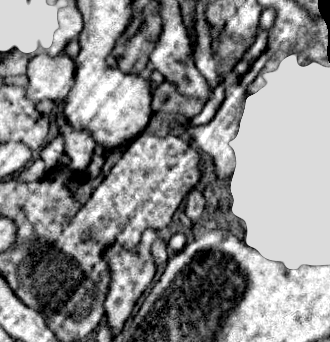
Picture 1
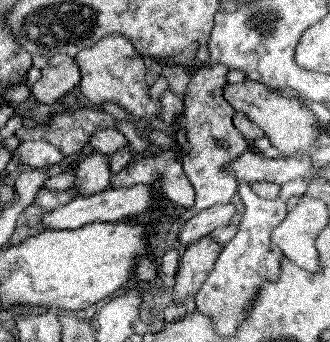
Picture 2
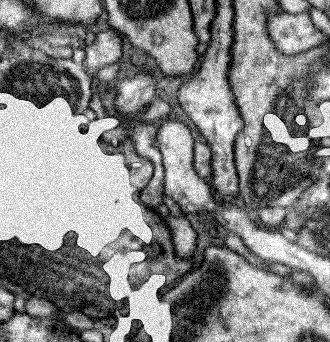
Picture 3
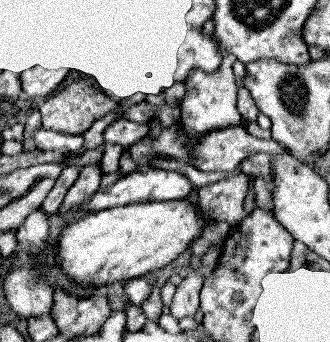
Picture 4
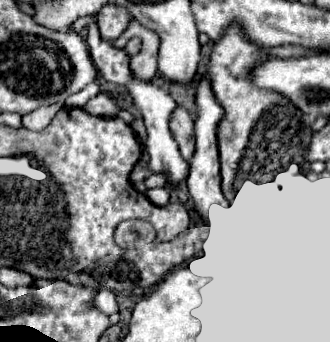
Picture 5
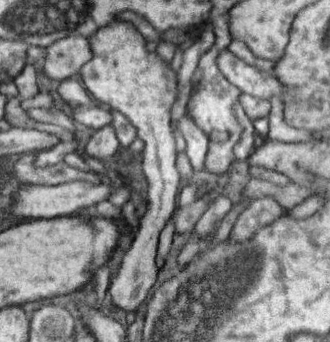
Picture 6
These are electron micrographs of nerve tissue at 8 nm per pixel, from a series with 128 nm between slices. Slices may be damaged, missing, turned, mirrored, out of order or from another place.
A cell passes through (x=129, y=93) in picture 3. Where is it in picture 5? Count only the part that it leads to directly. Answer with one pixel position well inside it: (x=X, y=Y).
(x=145, y=65)

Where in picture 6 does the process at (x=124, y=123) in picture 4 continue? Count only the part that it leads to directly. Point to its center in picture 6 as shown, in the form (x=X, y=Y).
(x=94, y=119)

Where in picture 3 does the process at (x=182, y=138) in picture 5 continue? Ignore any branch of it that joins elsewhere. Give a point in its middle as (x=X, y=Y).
(x=202, y=151)

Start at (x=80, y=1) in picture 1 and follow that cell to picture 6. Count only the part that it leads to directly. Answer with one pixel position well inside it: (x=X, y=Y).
(x=125, y=77)

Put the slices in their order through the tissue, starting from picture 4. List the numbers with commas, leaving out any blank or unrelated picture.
4, 2, 6, 1, 3, 5

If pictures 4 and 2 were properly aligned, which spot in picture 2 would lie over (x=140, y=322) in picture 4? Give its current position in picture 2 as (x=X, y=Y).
(x=135, y=335)

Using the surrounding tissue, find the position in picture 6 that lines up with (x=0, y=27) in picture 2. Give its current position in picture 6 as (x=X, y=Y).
(x=0, y=12)

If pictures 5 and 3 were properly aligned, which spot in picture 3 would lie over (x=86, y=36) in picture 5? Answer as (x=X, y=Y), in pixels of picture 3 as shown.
(x=86, y=57)

